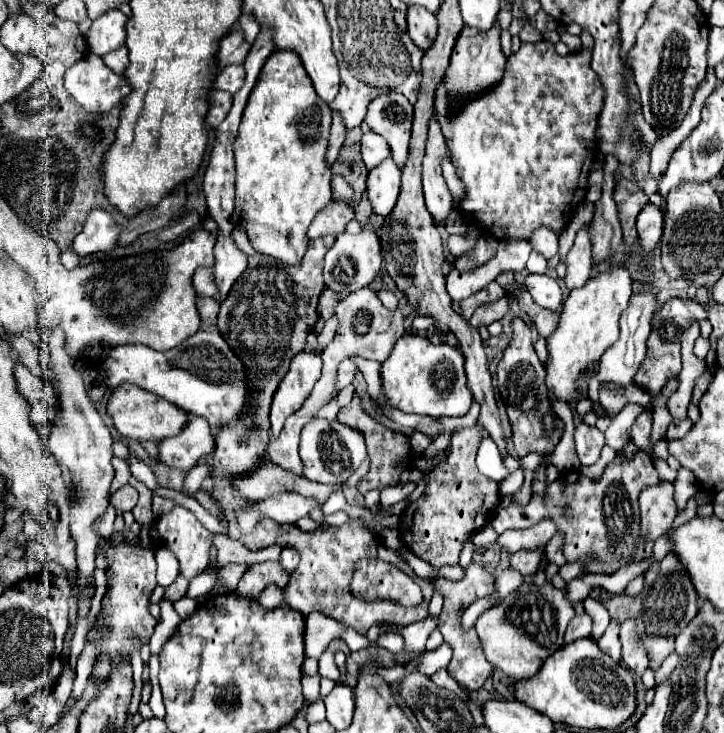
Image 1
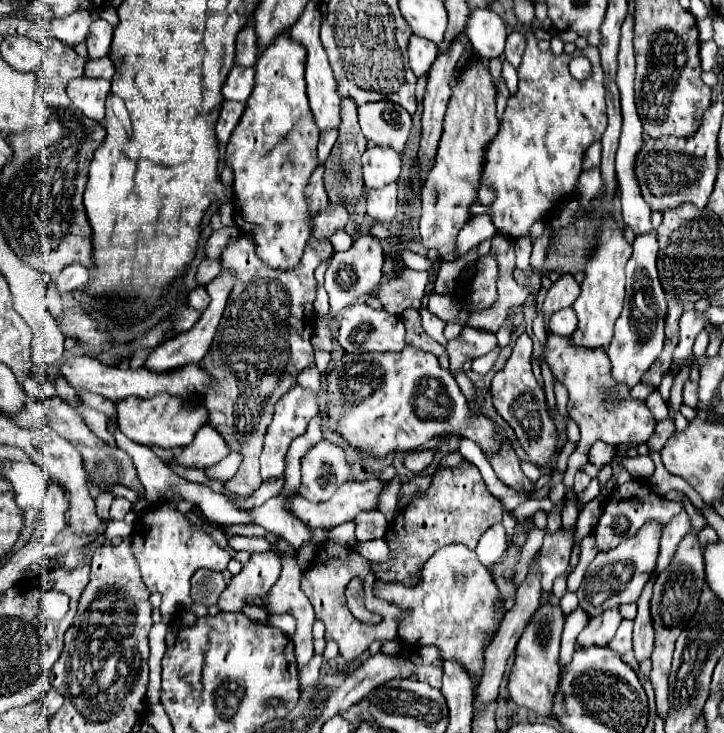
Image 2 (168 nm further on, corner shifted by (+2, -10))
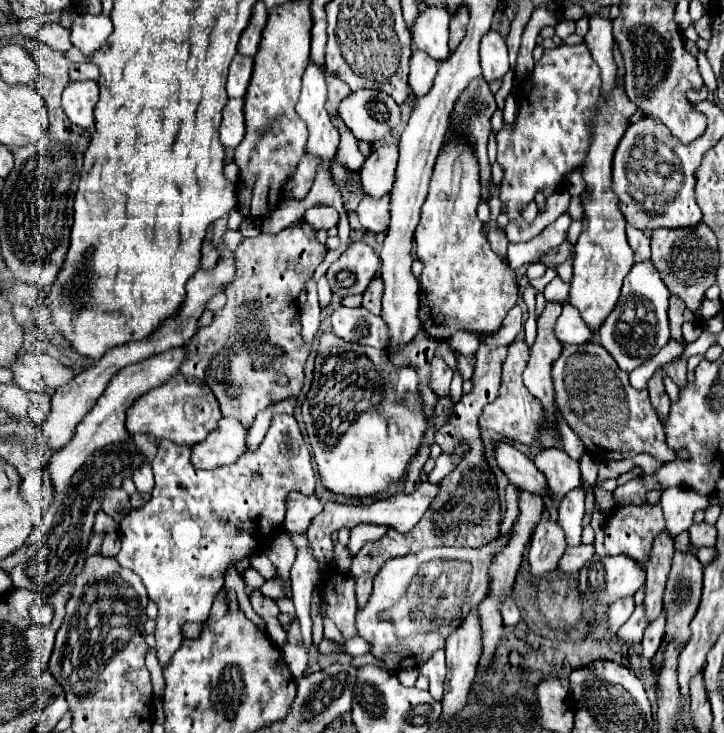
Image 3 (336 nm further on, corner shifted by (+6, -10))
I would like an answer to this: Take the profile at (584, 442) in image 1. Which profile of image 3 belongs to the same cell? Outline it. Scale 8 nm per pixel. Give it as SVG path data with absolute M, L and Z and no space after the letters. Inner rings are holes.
M578 487L562 499L558 507L558 521L566 531L568 545L580 545L582 543L582 517L584 517L584 489Z

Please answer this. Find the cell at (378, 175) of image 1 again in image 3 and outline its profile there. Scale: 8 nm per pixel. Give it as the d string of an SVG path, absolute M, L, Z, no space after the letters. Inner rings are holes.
M364 195L356 211L358 211L360 223L366 231L384 233L390 223L390 197L374 199L370 195Z

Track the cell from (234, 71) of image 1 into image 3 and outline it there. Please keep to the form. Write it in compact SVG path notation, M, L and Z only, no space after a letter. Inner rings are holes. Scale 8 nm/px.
M244 55L234 57L228 73L228 83L226 83L228 97L244 97L252 77L252 67L254 67L252 57L244 57Z

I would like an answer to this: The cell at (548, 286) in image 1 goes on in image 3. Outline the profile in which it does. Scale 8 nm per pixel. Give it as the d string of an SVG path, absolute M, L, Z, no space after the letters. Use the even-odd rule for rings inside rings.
M570 303L564 305L562 309L562 315L558 317L558 323L556 323L556 337L560 339L560 343L564 345L572 345L572 343L588 343L592 341L596 335L594 329L590 329L576 307L572 307Z

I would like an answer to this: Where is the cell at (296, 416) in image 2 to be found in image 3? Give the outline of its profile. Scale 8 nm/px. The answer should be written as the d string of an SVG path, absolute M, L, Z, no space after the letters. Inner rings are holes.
M276 415L276 417L272 419L272 425L270 425L270 429L268 429L264 441L260 443L260 447L258 447L256 451L244 455L242 459L238 459L238 461L232 463L232 465L224 465L224 467L216 467L216 469L204 471L204 469L196 469L196 467L192 465L190 455L192 455L192 449L190 449L190 447L176 445L176 443L170 443L170 441L166 441L166 439L160 443L158 453L156 453L154 463L152 463L152 465L154 465L156 487L154 487L154 491L150 493L150 499L144 503L144 507L130 511L128 517L122 519L120 529L118 529L118 533L120 533L120 541L122 541L122 547L120 547L120 553L116 555L116 561L120 563L120 567L126 567L126 569L134 571L134 573L142 579L142 583L144 583L146 589L148 589L148 597L150 597L150 601L154 601L154 603L158 605L158 619L156 619L156 633L154 633L154 635L156 635L158 661L160 661L162 667L172 659L172 655L174 655L174 653L180 649L180 645L182 645L182 625L184 625L184 623L190 623L190 621L204 623L204 621L208 619L208 615L210 615L210 607L212 607L212 601L214 601L214 597L218 595L218 591L224 587L224 573L226 573L230 567L234 567L238 561L242 561L242 559L246 559L246 557L252 557L252 555L256 555L256 553L262 549L264 543L258 543L258 541L256 541L256 535L254 535L256 529L254 529L254 531L244 531L244 523L248 523L248 521L256 521L256 525L258 525L260 521L264 521L266 527L262 529L262 533L264 533L266 529L272 531L272 529L280 527L282 521L284 521L286 495L292 493L292 491L300 491L302 495L312 495L312 493L314 493L314 483L316 483L314 471L312 471L312 463L310 463L310 461L312 461L310 451L308 451L308 447L306 447L306 443L304 443L304 437L302 437L302 433L300 433L298 423L296 423L296 419L294 419L292 415ZM184 519L190 519L190 521L196 521L196 523L198 523L198 527L200 527L198 537L194 537L192 533L186 533L184 539L178 539L178 537L174 535L174 525L176 525L178 521L184 521Z

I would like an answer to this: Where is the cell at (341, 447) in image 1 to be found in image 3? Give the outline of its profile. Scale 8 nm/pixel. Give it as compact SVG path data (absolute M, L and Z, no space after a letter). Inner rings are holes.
M292 493L288 495L286 503L286 517L282 523L282 529L290 535L300 535L308 531L308 523L322 511L322 501L314 495L306 497L302 493Z

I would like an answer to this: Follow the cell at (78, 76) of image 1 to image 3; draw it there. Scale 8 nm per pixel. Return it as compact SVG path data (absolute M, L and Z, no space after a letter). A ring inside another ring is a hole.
M70 81L62 93L62 109L66 117L88 131L94 127L96 103L98 103L96 81Z

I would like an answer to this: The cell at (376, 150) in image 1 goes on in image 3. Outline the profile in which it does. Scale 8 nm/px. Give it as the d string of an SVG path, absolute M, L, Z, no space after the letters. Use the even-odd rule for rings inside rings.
M398 145L376 147L372 155L364 161L360 171L362 191L374 197L390 195L396 181L396 165L398 165Z

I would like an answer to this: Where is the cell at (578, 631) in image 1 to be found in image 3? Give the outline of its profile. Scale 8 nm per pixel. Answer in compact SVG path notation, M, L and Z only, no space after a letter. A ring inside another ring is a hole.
M624 597L616 603L612 603L608 607L608 621L610 621L610 629L612 631L618 631L626 621L628 617L632 615L634 611L634 597Z

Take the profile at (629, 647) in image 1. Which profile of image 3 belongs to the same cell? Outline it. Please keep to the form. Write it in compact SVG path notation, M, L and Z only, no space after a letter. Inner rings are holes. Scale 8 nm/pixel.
M664 529L660 535L656 535L656 543L650 551L650 559L646 563L646 617L652 623L662 613L662 593L668 581L668 571L672 565L674 555L674 539L668 535L668 529Z

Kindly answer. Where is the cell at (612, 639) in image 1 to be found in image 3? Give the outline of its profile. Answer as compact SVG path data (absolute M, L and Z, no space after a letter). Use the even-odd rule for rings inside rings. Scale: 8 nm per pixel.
M640 603L640 605L636 605L632 617L620 627L618 637L620 637L622 641L626 641L626 643L640 643L646 625L648 625L648 619L646 619L646 615L644 615L644 605Z

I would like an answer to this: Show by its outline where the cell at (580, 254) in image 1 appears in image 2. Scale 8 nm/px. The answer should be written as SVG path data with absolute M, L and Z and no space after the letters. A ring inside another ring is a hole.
M562 273L560 279L554 281L554 285L548 289L546 301L542 303L544 321L548 323L550 313L554 313L562 307L570 307L578 295L580 295L580 283L570 273Z

